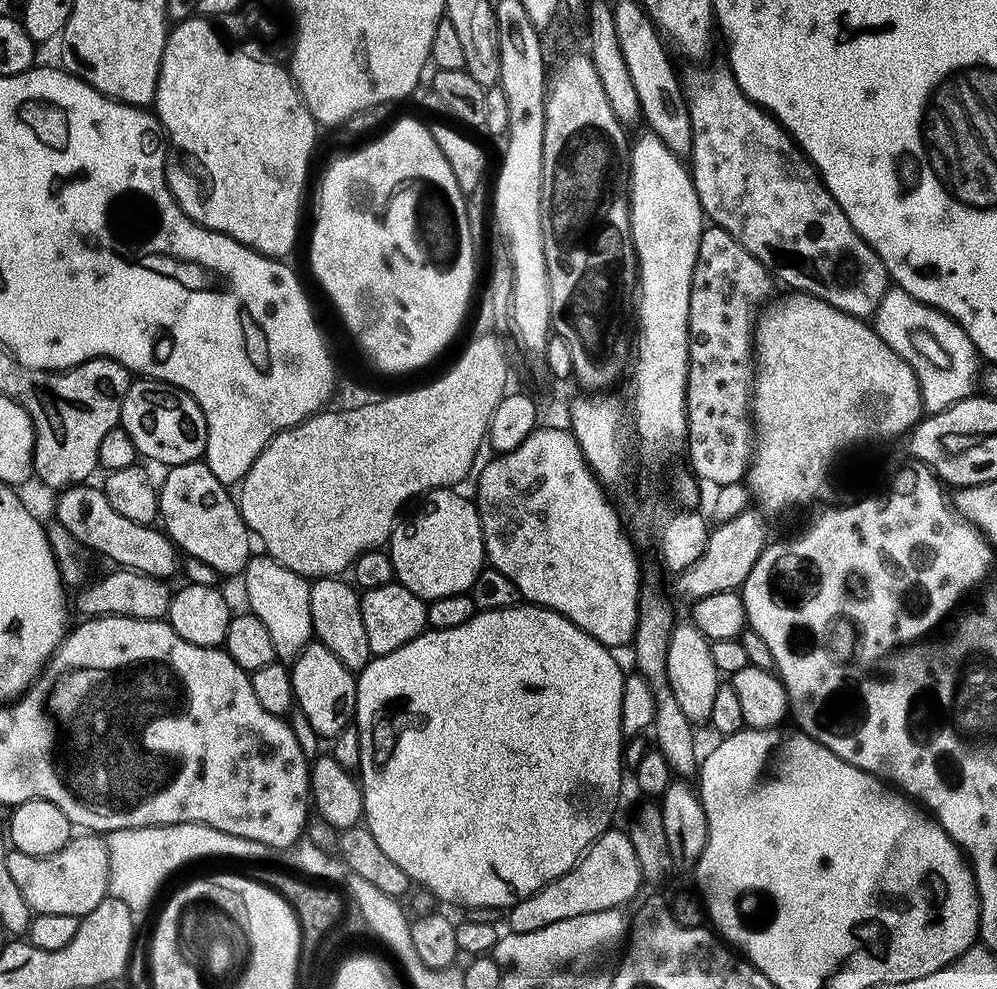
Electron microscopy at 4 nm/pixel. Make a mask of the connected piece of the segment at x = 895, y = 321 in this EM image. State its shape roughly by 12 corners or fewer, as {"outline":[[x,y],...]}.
{"outline":[[889,286],[876,333],[931,415],[973,395],[978,353],[956,320]]}

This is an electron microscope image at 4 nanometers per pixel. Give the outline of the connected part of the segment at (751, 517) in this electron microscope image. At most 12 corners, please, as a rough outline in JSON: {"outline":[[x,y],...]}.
{"outline":[[746,508],[675,577],[695,602],[743,585],[769,539]]}

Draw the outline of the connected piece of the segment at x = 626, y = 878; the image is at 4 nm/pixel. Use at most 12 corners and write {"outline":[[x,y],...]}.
{"outline":[[627,831],[507,909],[507,931],[623,909],[639,894]]}

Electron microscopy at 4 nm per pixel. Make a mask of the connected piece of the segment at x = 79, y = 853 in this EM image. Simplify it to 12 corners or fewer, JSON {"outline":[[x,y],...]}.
{"outline":[[76,834],[53,856],[8,853],[36,914],[85,917],[109,895],[108,846]]}

